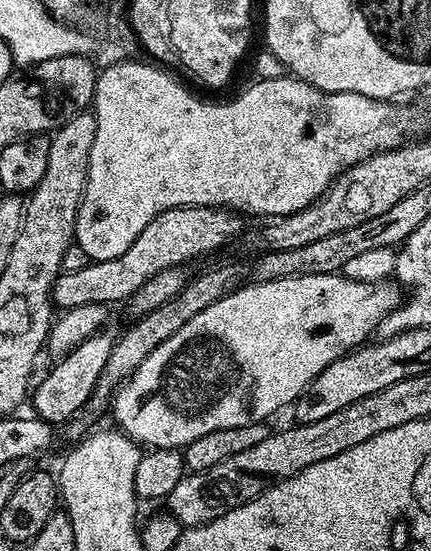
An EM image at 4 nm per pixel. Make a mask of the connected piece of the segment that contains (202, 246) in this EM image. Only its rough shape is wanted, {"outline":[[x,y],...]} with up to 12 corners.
{"outline":[[229,208],[164,210],[132,246],[61,271],[59,309],[129,301],[244,231]]}

